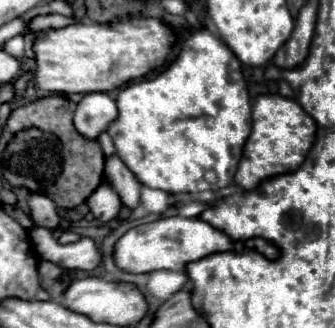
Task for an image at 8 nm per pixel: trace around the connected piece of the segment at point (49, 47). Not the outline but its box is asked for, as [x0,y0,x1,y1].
[33,18,175,94]

